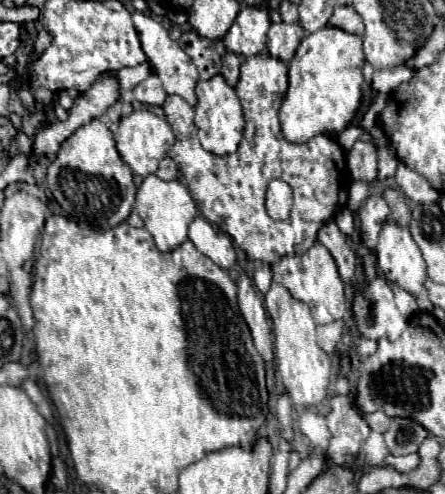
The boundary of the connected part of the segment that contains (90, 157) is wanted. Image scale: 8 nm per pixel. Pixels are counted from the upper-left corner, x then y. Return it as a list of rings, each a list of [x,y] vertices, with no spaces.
[[[99,119],[79,127],[61,145],[47,169],[47,187],[55,201],[73,219],[95,219],[115,227],[123,223],[135,205],[135,183],[129,165],[119,157],[111,131]]]

